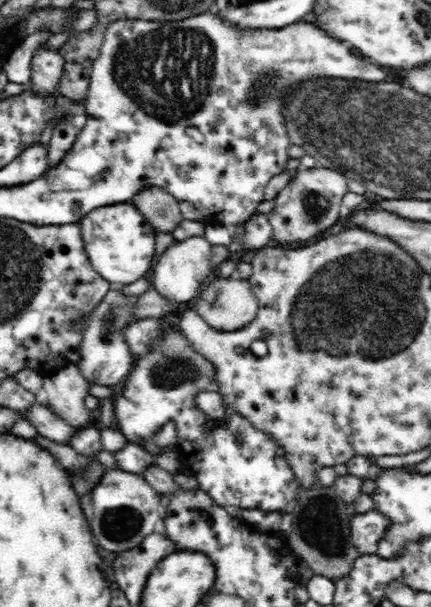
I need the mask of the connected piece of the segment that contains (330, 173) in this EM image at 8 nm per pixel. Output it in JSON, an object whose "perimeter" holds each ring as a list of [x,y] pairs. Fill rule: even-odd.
{"perimeter":[[[302,168],[274,198],[274,208],[267,214],[272,226],[272,239],[288,245],[316,237],[338,221],[342,197],[348,192],[347,179],[337,171],[322,168]]]}

